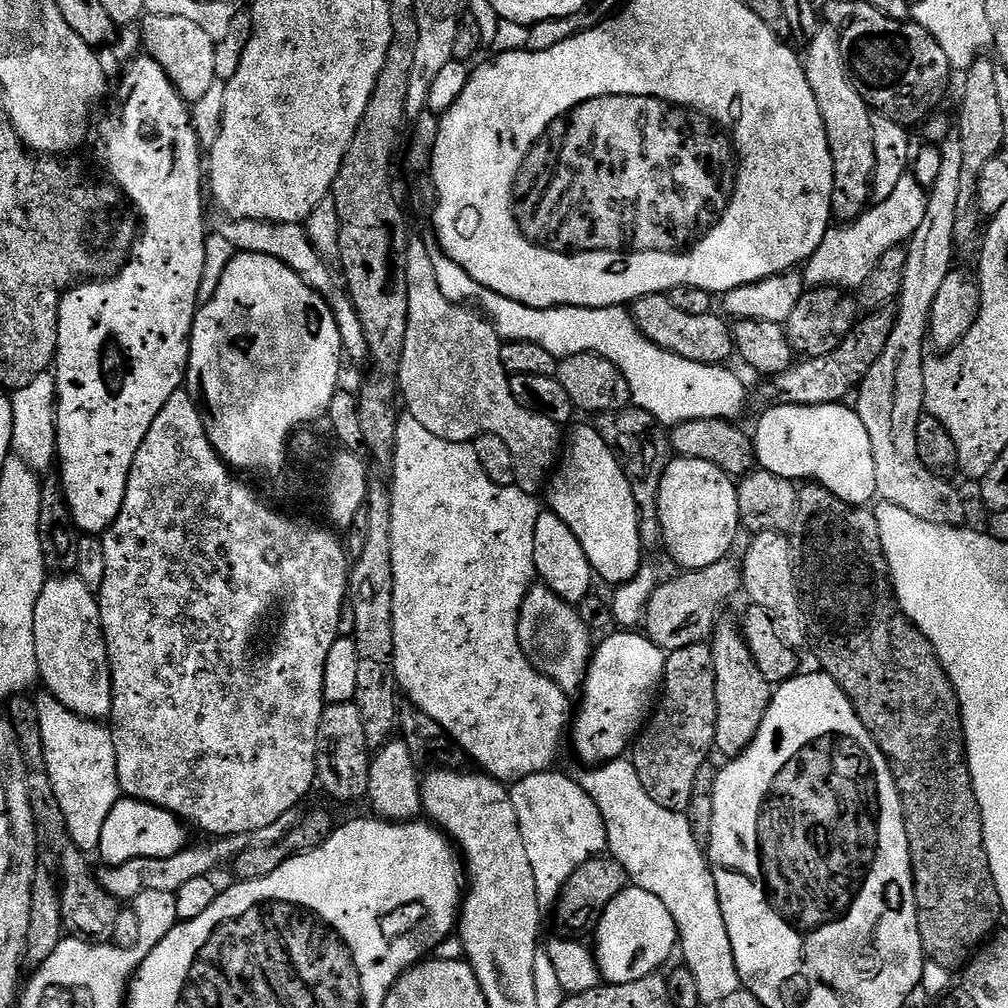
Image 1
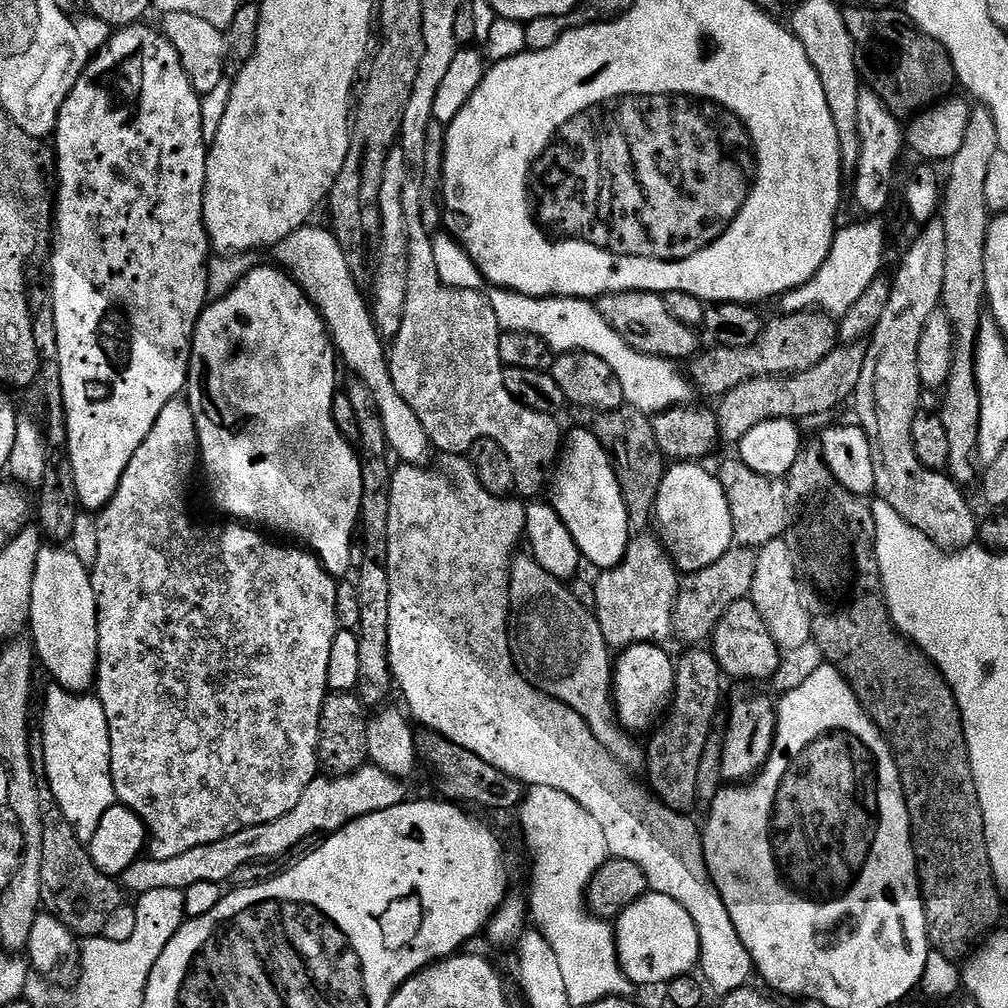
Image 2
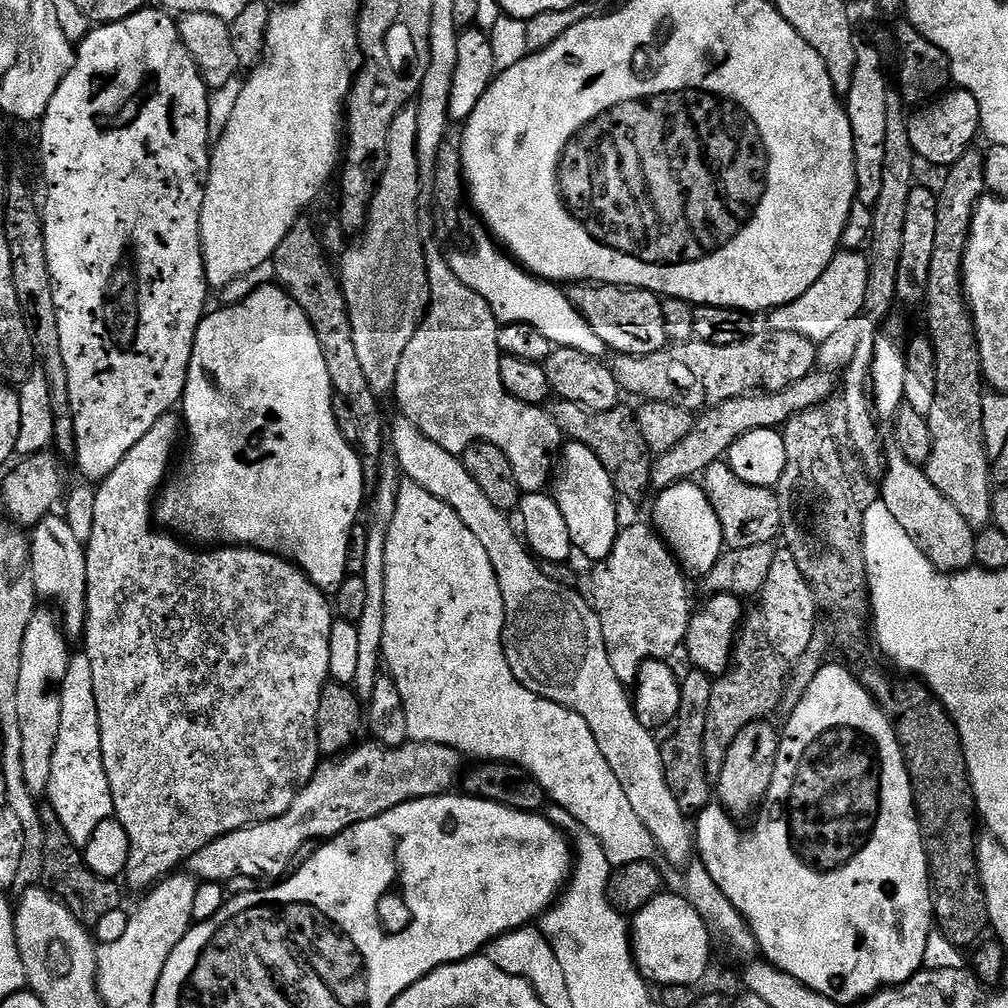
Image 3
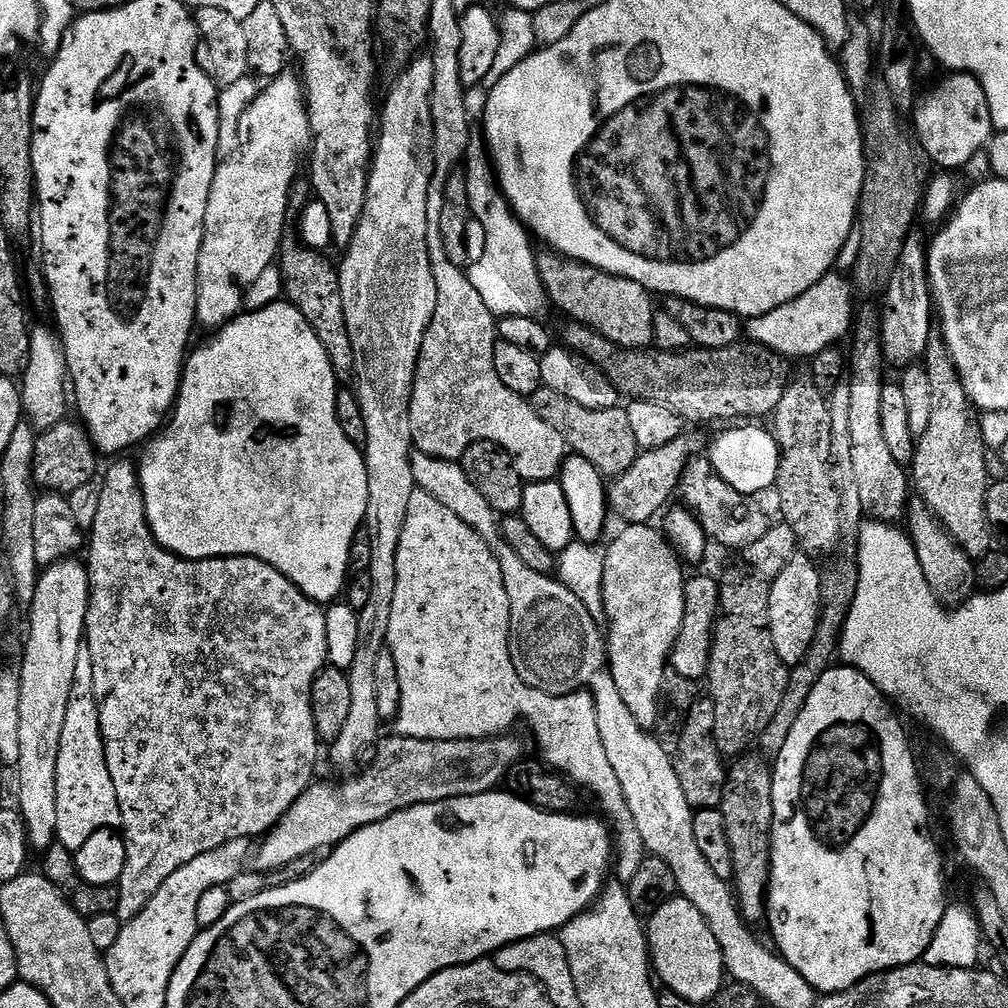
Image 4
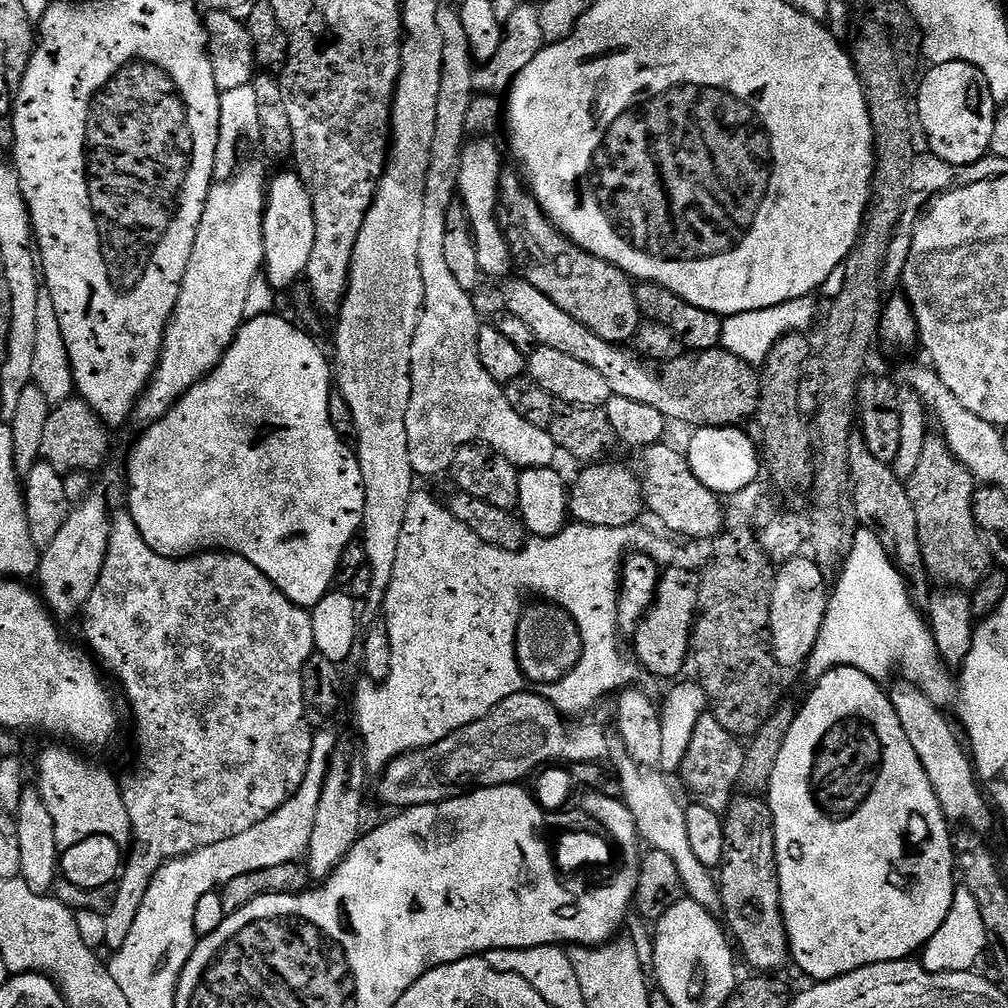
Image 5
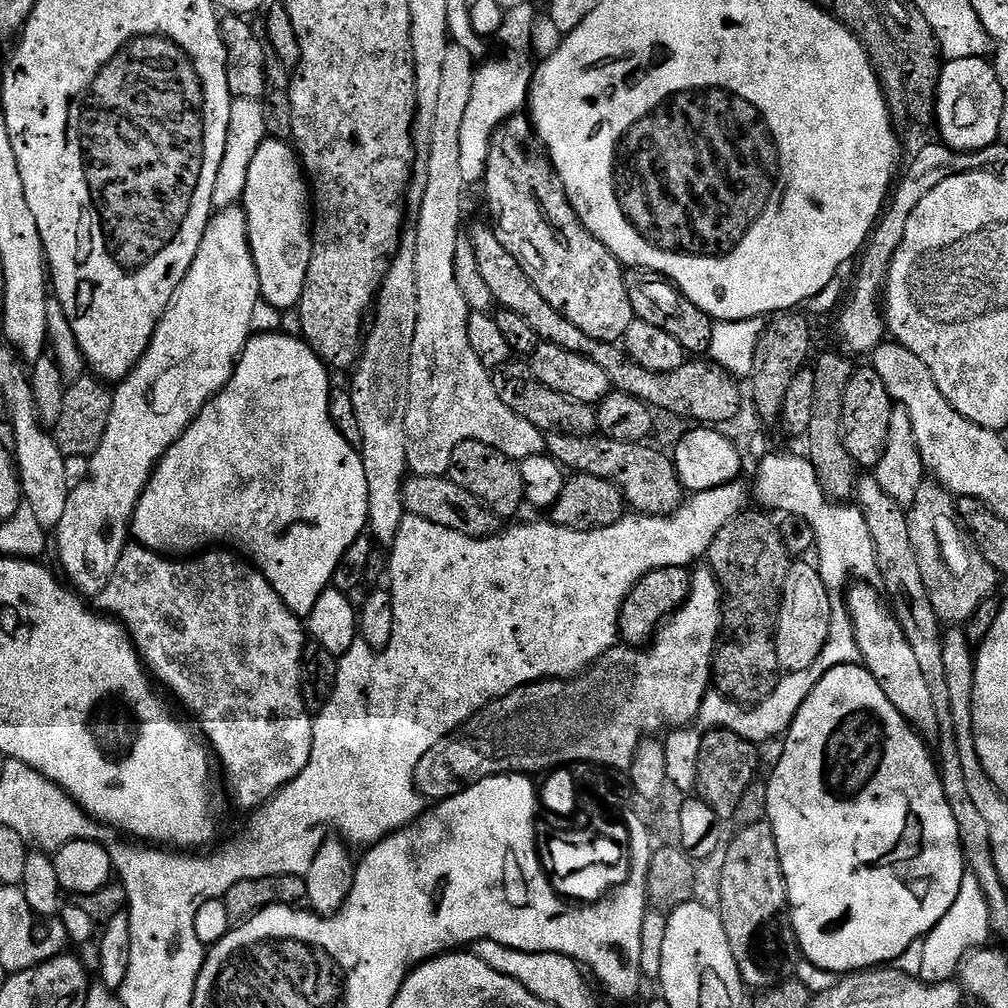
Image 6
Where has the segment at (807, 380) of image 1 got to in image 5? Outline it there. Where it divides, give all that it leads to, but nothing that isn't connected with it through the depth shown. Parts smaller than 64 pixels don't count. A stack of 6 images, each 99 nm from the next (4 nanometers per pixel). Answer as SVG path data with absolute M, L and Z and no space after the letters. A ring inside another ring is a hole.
M592 462L580 472L580 477L570 484L570 516L577 524L590 526L606 526L607 528L630 528L637 523L640 515L645 515L646 505L642 491L642 480L635 471L632 472L624 464L608 464L609 462Z

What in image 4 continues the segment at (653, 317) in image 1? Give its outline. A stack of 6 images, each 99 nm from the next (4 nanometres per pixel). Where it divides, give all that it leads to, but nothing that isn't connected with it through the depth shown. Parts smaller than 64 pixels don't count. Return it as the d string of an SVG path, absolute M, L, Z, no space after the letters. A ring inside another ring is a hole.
M551 250L541 251L537 255L536 269L545 297L551 303L553 300L568 315L569 321L587 325L620 348L644 350L652 344L653 297L638 282L604 272L601 268L589 268Z

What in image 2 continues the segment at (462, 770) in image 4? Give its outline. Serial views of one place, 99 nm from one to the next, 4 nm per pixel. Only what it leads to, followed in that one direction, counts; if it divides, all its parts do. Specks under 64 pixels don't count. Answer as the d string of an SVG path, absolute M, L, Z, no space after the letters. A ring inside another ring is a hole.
M371 762L348 776L329 778L324 774L317 775L316 779L310 782L310 786L306 786L306 794L302 794L298 806L294 806L290 814L282 814L282 818L274 822L250 826L238 834L230 834L230 838L222 838L222 842L194 846L194 850L178 854L178 858L141 858L134 861L123 874L123 891L128 894L136 892L135 895L141 897L150 890L183 890L194 886L194 882L214 882L223 885L231 881L238 866L276 862L279 856L284 856L287 852L295 853L306 838L321 834L320 832L337 832L339 828L345 828L347 824L366 814L374 814L378 810L405 803L410 793L404 789L404 784L403 779L387 776L381 768Z

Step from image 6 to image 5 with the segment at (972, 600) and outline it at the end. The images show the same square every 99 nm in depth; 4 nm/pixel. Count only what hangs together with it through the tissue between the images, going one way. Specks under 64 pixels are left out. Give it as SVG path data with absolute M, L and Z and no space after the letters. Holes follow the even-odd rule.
M932 434L929 435L926 446L922 446L922 458L918 462L918 470L914 470L912 477L906 481L906 487L910 494L910 502L914 506L914 515L918 518L918 542L922 546L922 558L925 566L928 567L929 577L933 581L941 580L941 585L957 590L971 590L977 584L982 582L982 578L988 575L990 569L993 567L994 561L992 553L988 550L988 545L984 543L984 537L980 535L980 530L974 522L974 514L972 513L972 495L976 493L978 484L971 472L966 470L966 466L962 466L962 462L958 462L956 455L948 449L948 443L944 441L943 435Z

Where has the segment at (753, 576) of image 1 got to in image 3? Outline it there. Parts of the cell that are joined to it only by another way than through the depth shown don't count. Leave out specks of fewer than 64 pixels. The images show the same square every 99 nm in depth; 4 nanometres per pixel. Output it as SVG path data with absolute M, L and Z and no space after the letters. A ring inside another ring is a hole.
M786 550L777 551L774 566L770 566L770 574L766 574L766 586L760 591L758 603L758 611L764 618L770 646L774 646L774 650L786 662L802 658L818 626L818 609L807 578L802 574L802 570L798 570L798 562L794 562L794 554Z

